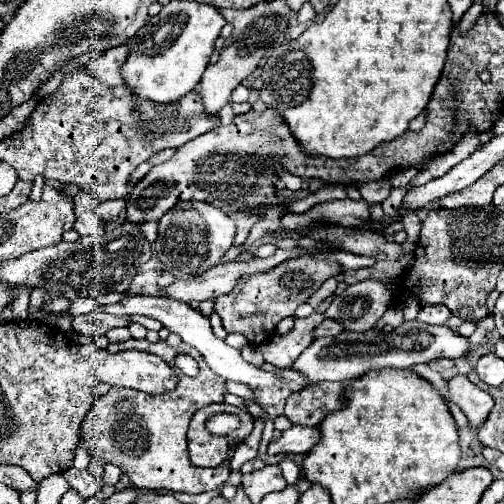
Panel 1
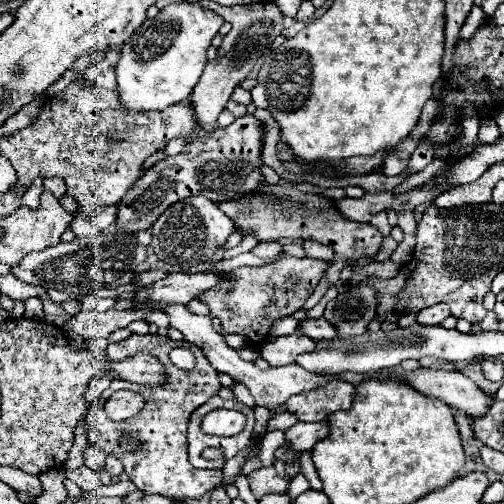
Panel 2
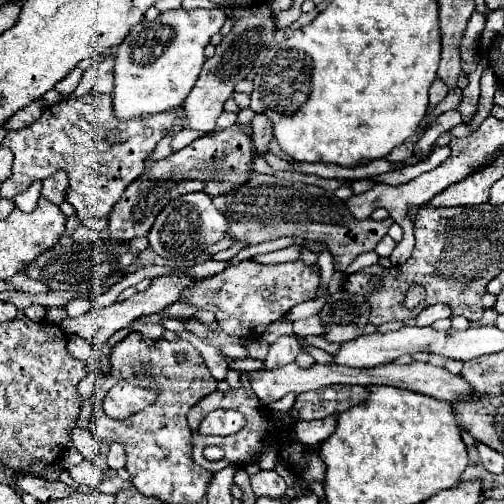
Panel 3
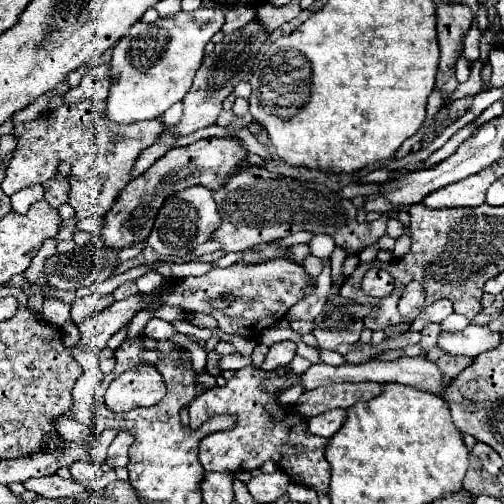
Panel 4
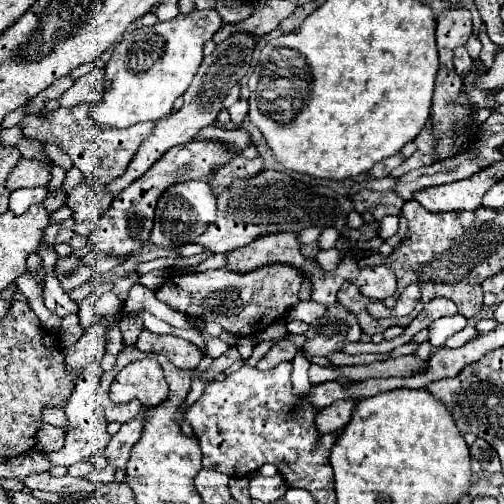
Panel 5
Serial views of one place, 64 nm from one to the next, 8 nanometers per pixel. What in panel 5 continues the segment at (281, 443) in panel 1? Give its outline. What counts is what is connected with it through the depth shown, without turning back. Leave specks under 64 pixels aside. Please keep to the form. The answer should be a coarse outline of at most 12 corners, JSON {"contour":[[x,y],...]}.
{"contour":[[338,400],[318,412],[320,434],[340,432],[356,400]]}

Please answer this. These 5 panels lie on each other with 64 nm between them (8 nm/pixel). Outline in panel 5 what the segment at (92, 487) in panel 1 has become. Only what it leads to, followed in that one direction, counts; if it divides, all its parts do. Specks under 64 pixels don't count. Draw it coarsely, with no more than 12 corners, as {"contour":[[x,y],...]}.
{"contour":[[78,462],[68,468],[70,476],[84,478],[92,472],[92,462]]}

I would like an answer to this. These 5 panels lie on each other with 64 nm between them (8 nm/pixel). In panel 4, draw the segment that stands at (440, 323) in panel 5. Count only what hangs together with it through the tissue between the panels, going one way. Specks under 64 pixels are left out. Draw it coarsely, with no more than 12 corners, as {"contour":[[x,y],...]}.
{"contour":[[450,314],[444,320],[444,332],[458,332],[470,324],[460,314]]}

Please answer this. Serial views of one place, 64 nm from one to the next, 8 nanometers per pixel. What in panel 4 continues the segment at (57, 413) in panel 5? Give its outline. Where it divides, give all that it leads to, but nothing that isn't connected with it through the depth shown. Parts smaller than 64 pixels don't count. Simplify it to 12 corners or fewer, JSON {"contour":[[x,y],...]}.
{"contour":[[62,416],[58,434],[66,442],[88,440],[90,432],[84,424]]}

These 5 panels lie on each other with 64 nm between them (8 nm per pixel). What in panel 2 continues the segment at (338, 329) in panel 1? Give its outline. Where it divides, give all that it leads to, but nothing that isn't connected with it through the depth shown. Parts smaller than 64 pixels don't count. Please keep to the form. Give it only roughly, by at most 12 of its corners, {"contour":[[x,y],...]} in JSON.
{"contour":[[324,318],[304,320],[300,328],[312,340],[334,338]]}

